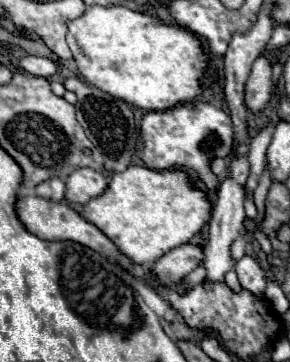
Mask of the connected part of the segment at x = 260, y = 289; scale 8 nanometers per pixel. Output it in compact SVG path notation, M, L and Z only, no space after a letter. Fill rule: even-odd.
M244 256L242 260L236 262L236 268L234 272L238 274L238 280L242 284L244 290L248 290L250 294L254 294L256 298L262 298L264 296L264 288L266 288L266 272L260 268L258 260L256 258L250 258L250 256Z

